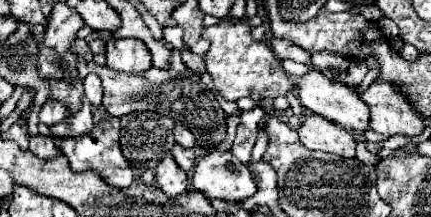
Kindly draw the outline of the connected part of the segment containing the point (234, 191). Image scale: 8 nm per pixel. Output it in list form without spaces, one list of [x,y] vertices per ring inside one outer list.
[[[208,153],[196,163],[192,185],[208,199],[240,201],[256,193],[248,167],[232,153]]]

